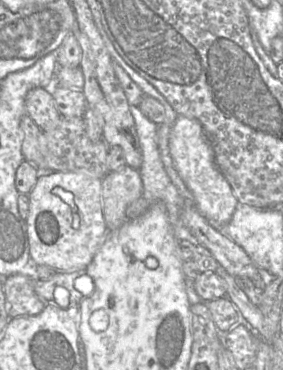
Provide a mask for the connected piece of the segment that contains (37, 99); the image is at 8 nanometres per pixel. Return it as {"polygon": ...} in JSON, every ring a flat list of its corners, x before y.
{"polygon":[[33,88,25,100,27,115,41,128,50,131,56,128,62,116,56,109,52,94,44,88]]}

